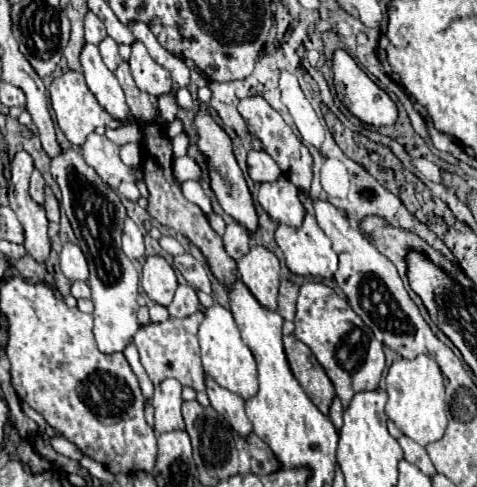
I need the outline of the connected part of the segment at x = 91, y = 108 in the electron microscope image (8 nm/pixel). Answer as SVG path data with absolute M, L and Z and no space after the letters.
M65 72L63 76L55 78L49 86L49 96L51 96L51 104L55 110L55 118L57 118L57 126L61 128L61 132L67 136L67 140L73 146L81 146L85 144L87 136L97 128L97 126L105 126L109 124L109 116L105 112L105 108L95 100L93 92L87 88L85 78L81 72Z

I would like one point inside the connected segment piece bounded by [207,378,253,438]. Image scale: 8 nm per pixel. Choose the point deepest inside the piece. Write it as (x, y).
(230, 406)

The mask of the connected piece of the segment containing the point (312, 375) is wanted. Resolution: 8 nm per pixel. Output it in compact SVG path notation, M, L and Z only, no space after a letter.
M283 336L283 346L293 376L297 378L305 394L313 400L313 404L321 410L321 414L329 416L329 406L335 398L335 388L323 366L317 362L313 352L295 336Z

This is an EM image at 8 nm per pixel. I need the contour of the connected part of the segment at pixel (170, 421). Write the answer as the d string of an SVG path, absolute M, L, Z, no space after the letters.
M175 378L163 380L153 394L153 408L155 408L155 432L171 432L171 430L185 430L185 422L181 416L181 384Z

